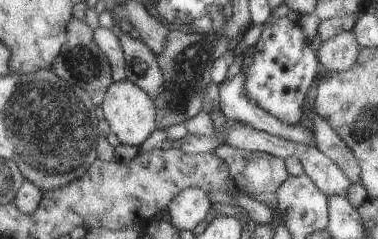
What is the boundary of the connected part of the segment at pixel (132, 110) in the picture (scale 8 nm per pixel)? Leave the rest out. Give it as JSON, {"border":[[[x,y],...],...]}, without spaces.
{"border":[[[128,79],[113,82],[106,87],[100,108],[104,115],[104,120],[108,123],[109,132],[113,133],[120,144],[130,145],[130,147],[138,147],[154,129],[154,105],[152,99],[146,99],[146,93],[133,85]]]}

